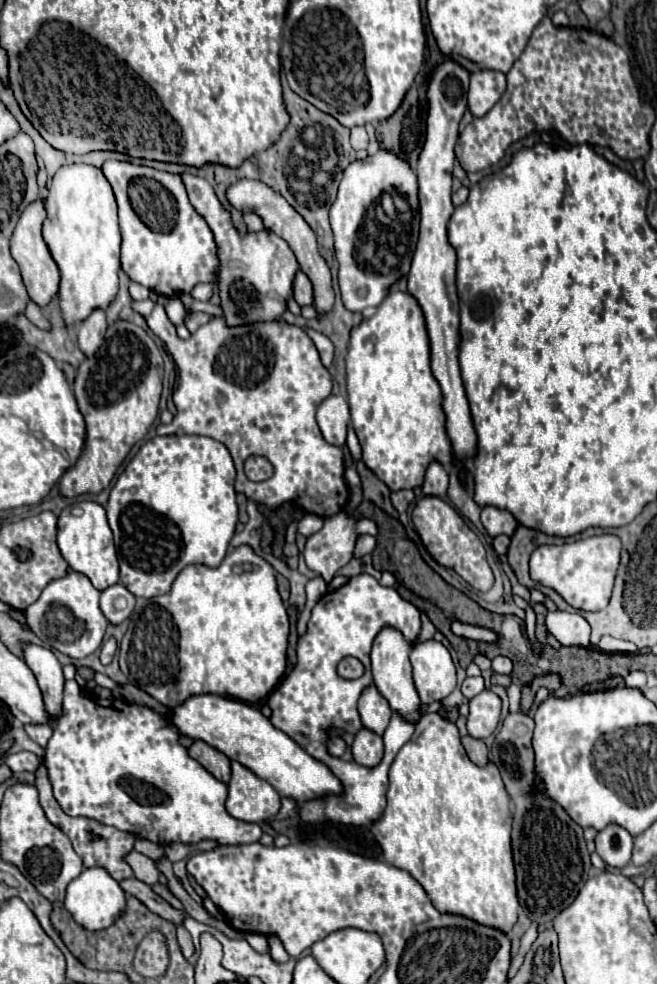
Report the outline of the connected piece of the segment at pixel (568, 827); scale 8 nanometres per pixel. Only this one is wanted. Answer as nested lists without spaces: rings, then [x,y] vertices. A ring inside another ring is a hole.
[[[522,711],[508,713],[492,743],[492,761],[496,763],[506,791],[516,807],[512,849],[520,907],[534,923],[550,925],[554,917],[574,901],[580,887],[586,883],[590,871],[590,855],[586,849],[582,827],[576,825],[560,805],[548,801],[546,797],[530,793],[534,781],[534,753],[530,745],[532,731],[534,719],[530,715]],[[518,725],[524,725],[524,731],[520,731]]]

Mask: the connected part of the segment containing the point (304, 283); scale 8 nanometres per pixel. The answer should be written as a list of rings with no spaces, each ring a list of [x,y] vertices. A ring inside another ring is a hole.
[[[298,271],[294,279],[294,299],[300,307],[314,305],[314,289],[310,285],[310,279],[302,271]]]

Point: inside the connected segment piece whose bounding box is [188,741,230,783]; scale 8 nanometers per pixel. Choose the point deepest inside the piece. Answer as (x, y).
(214, 762)

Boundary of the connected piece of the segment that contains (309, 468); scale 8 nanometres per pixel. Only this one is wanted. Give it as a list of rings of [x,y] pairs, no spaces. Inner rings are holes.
[[[156,305],[146,317],[150,331],[168,345],[168,353],[174,357],[178,367],[180,383],[172,399],[178,409],[178,415],[169,424],[156,427],[158,436],[168,435],[206,435],[216,441],[222,441],[236,465],[236,491],[244,493],[256,503],[268,507],[278,507],[286,501],[292,501],[304,507],[308,513],[320,517],[330,517],[348,501],[348,487],[344,481],[344,453],[340,447],[332,447],[324,441],[316,425],[316,409],[332,393],[332,377],[328,369],[320,363],[318,349],[314,341],[306,335],[304,329],[290,325],[286,321],[256,323],[242,327],[226,327],[222,317],[212,319],[202,325],[190,339],[182,341],[176,335],[174,325],[164,313],[162,305]],[[224,345],[224,369],[220,367],[220,353]],[[252,455],[262,455],[274,465],[274,475],[266,481],[250,481],[244,475],[244,461]]]

